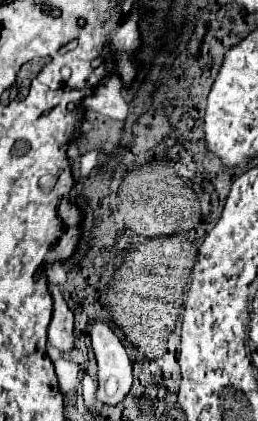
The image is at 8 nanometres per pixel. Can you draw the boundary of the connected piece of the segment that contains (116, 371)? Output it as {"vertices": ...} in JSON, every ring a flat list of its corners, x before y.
{"vertices":[[94,323,90,331,98,363,98,401,118,405,132,387,132,363,114,331,106,323]]}

